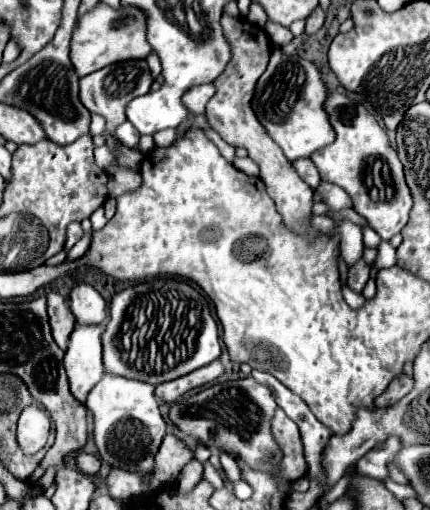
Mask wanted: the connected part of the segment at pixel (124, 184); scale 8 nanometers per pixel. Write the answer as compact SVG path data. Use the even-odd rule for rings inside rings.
M112 162L112 166L108 168L110 180L108 180L108 194L117 198L120 194L126 192L134 192L138 184L142 184L142 176L134 170L124 170L124 168L116 168L116 164Z

